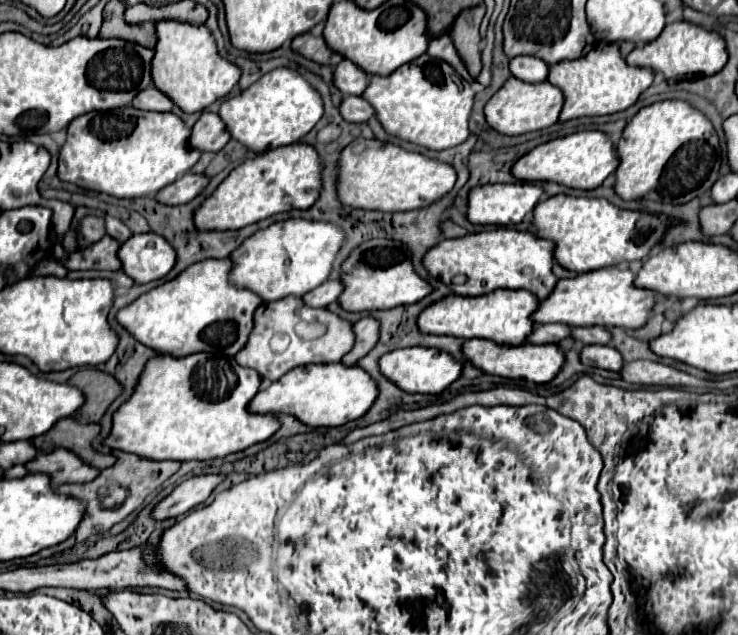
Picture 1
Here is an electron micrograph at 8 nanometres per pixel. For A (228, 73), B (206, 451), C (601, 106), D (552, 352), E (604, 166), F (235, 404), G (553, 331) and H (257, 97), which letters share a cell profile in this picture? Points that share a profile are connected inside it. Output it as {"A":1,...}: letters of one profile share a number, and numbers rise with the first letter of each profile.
{"A":1,"B":2,"C":3,"D":4,"E":5,"F":2,"G":6,"H":7}

